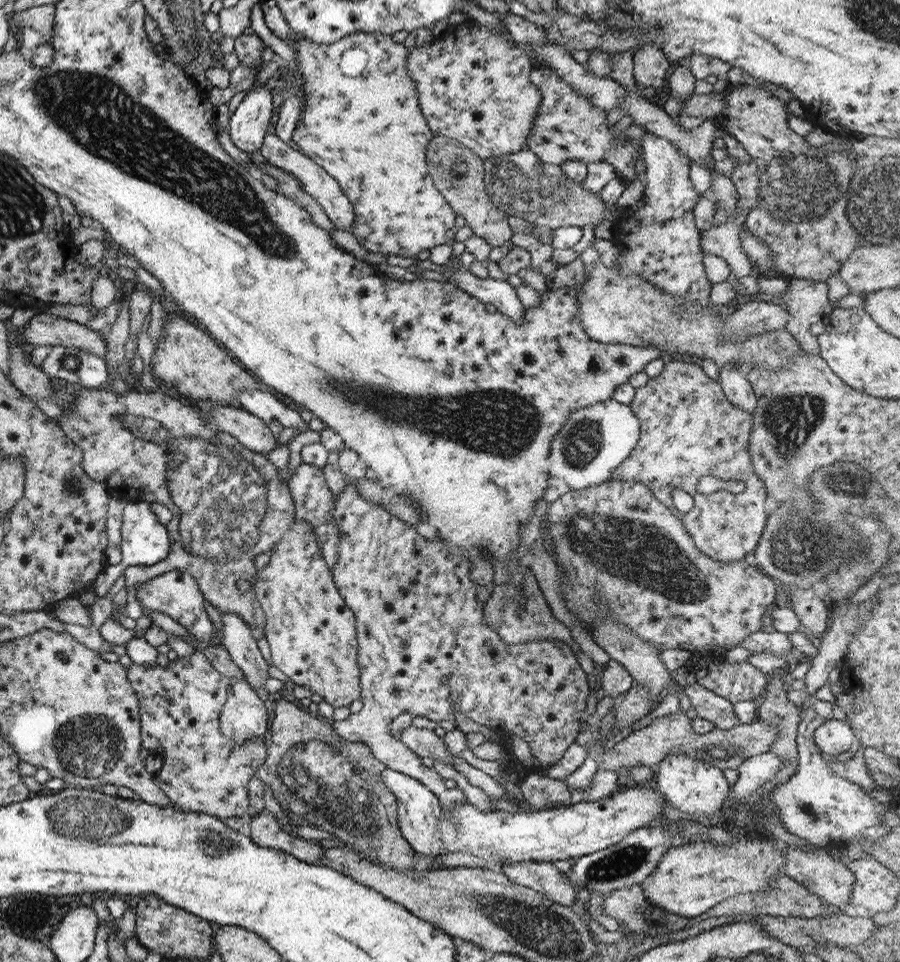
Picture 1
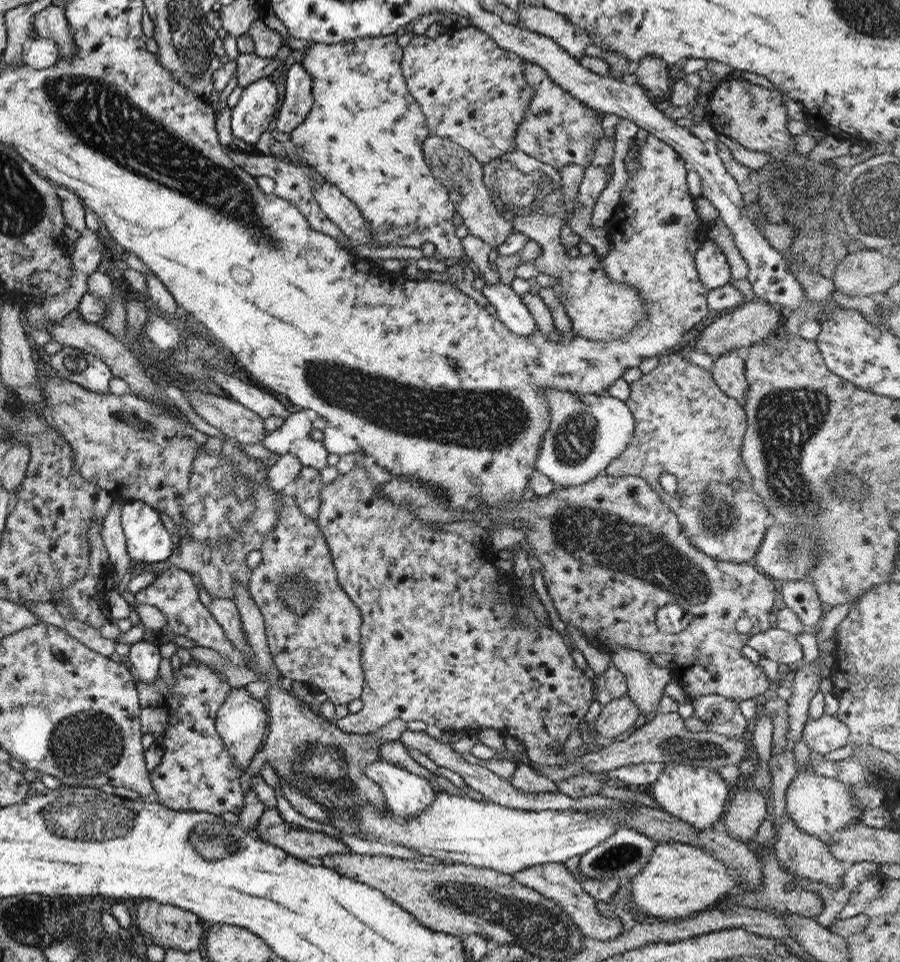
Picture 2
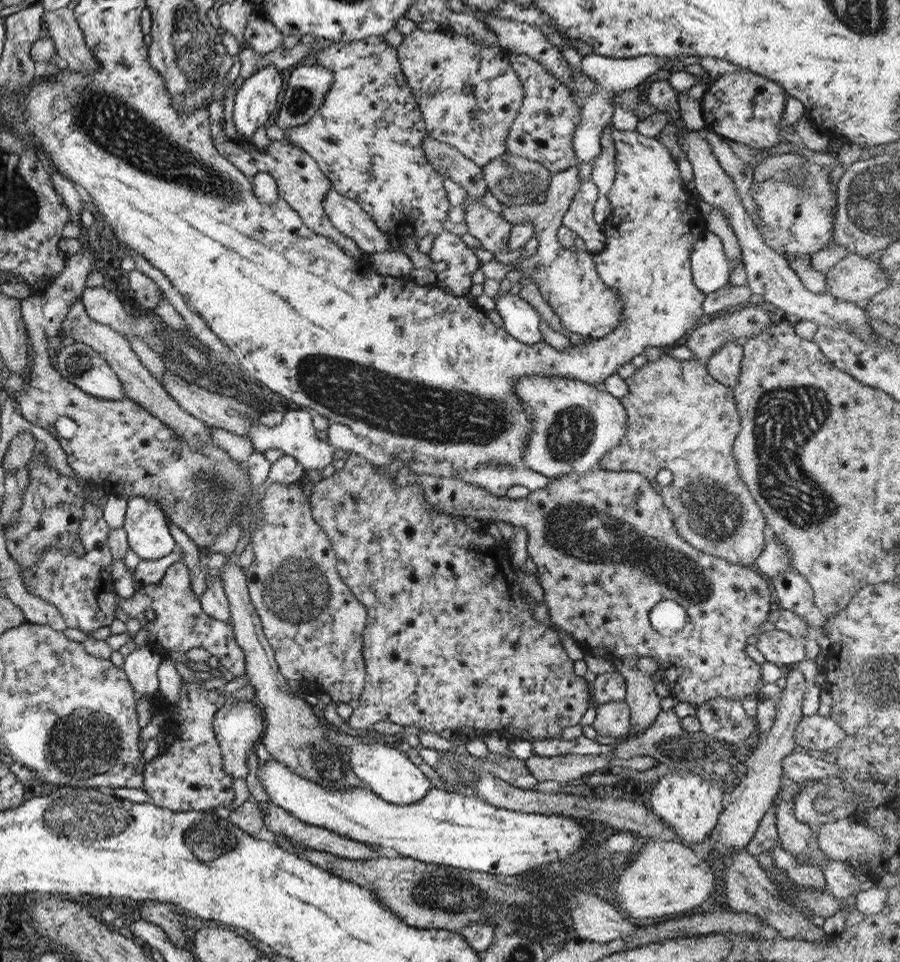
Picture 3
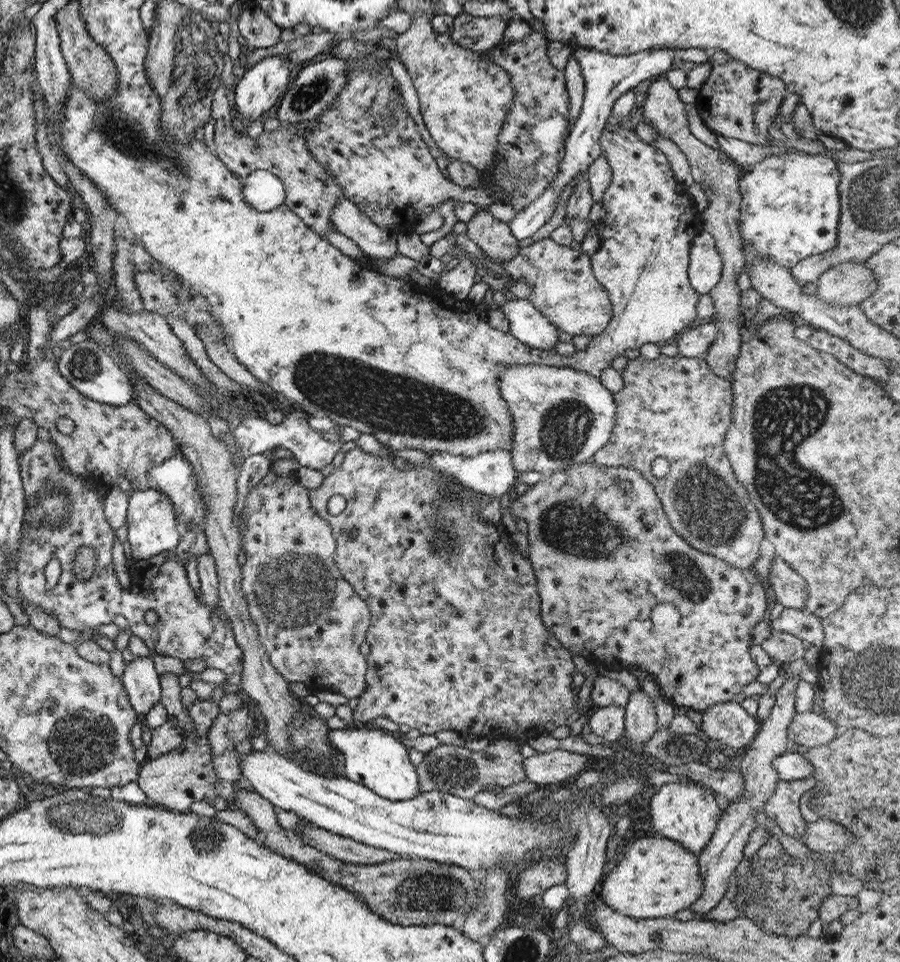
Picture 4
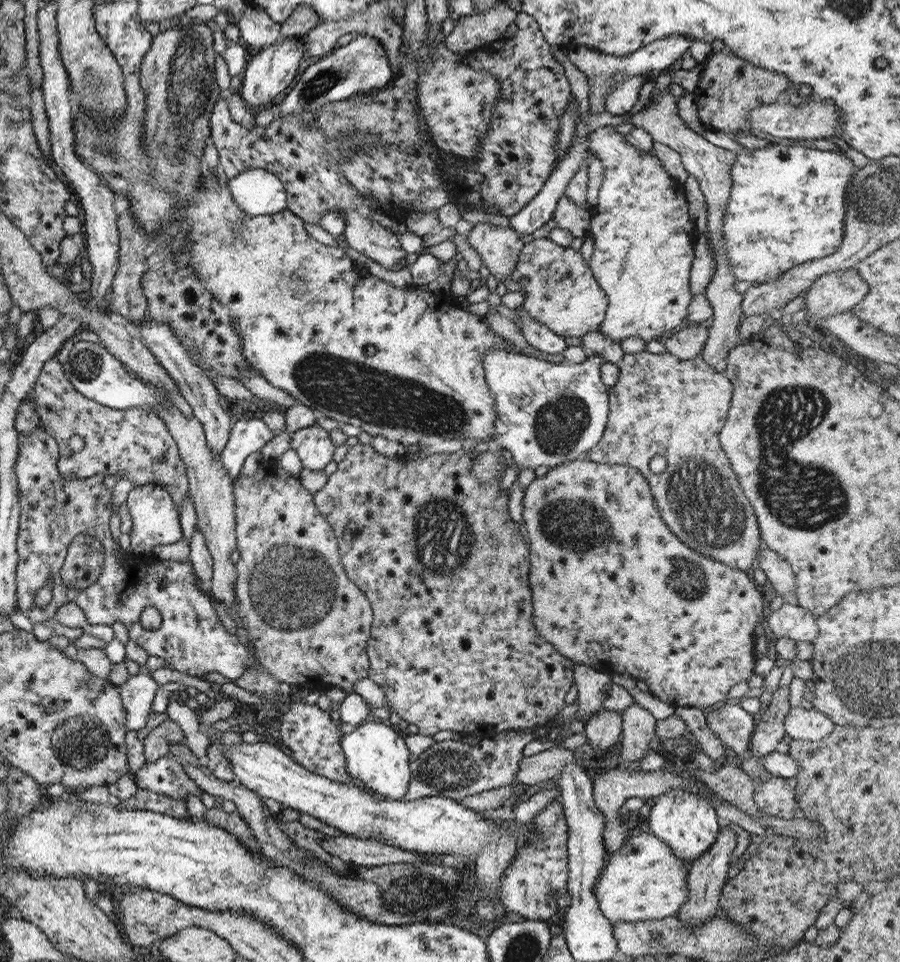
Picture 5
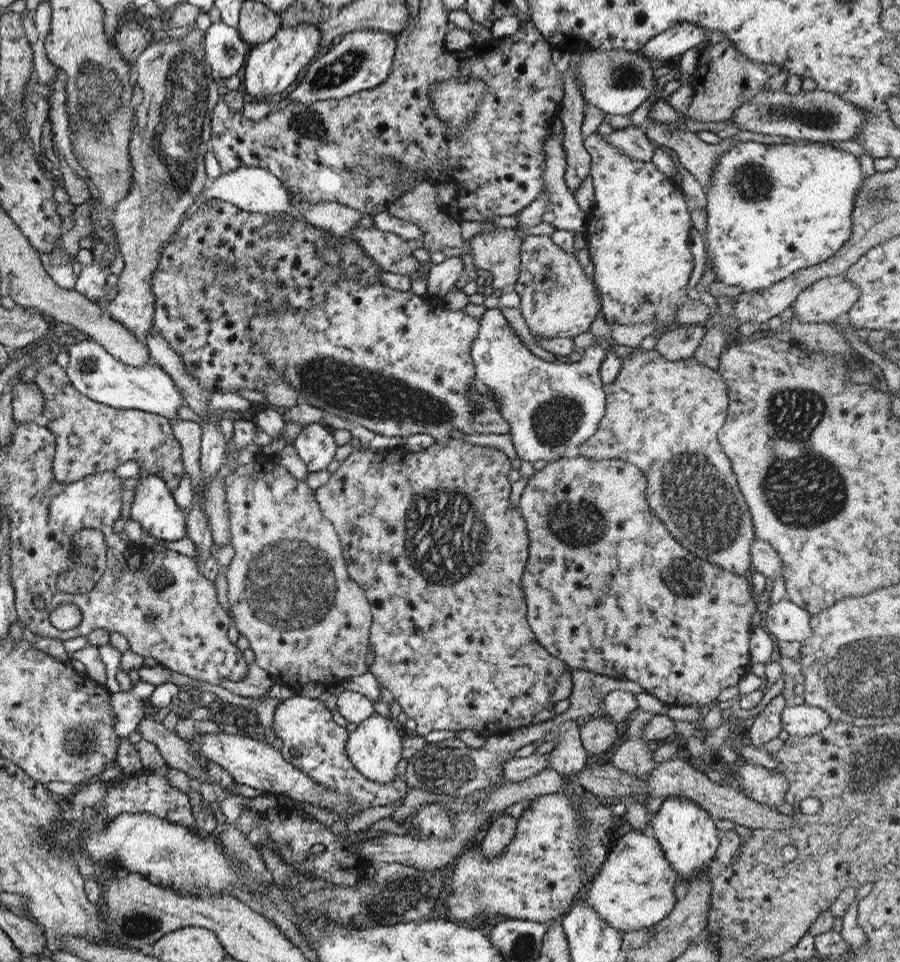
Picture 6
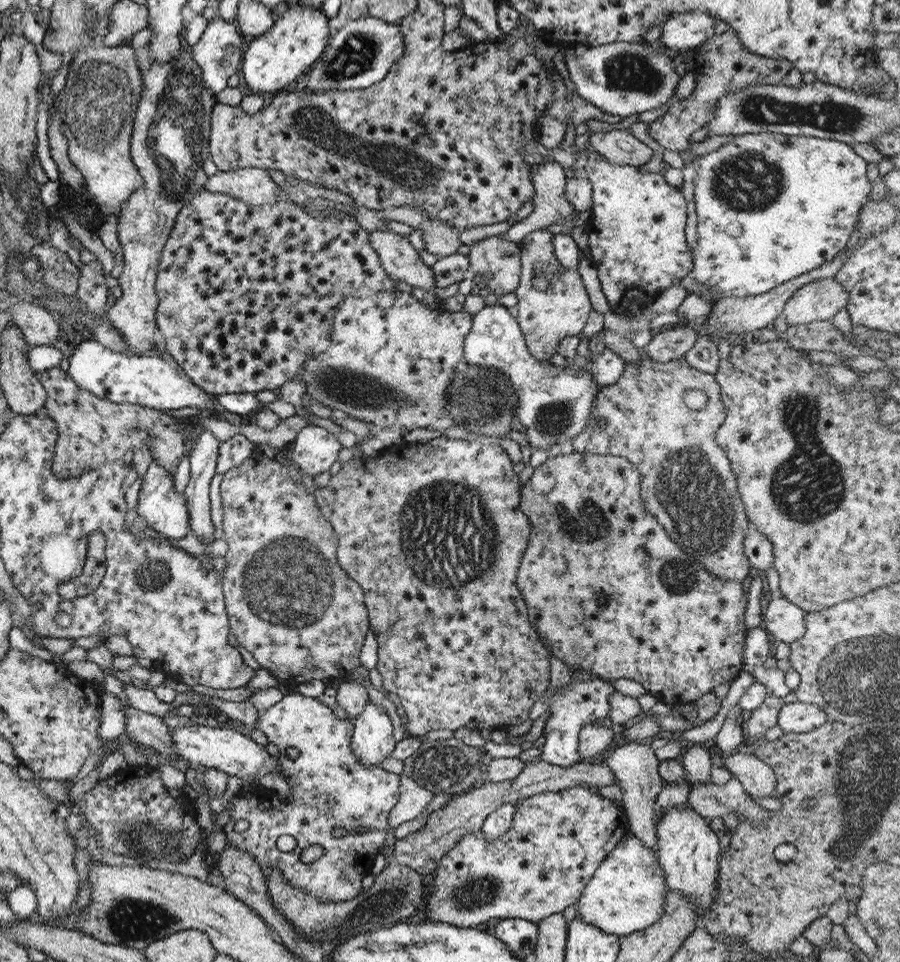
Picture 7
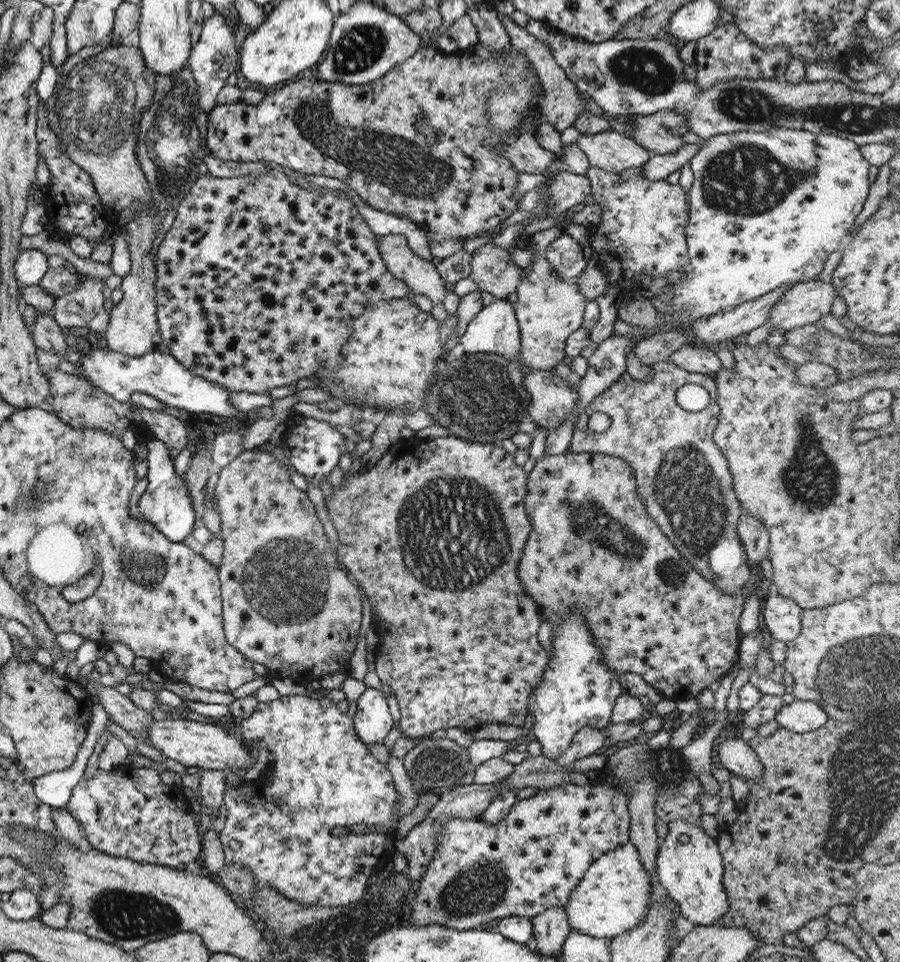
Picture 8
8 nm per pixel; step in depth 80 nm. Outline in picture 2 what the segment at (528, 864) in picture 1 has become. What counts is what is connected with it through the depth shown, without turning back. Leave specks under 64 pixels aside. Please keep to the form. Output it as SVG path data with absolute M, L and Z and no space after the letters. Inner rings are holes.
M545 863L530 866L512 875L518 884L536 890L544 898L556 902L571 918L580 934L587 939L606 941L620 935L622 924L614 917L601 915L595 908L595 899L583 891L576 878L561 863Z

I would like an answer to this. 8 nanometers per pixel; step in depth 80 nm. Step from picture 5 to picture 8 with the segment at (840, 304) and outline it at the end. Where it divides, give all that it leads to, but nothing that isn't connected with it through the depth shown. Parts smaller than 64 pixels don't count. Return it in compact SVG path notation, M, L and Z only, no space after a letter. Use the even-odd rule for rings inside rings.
M817 278L795 283L772 306L765 323L771 330L775 327L788 331L819 321L821 316L830 314L835 293L832 283Z

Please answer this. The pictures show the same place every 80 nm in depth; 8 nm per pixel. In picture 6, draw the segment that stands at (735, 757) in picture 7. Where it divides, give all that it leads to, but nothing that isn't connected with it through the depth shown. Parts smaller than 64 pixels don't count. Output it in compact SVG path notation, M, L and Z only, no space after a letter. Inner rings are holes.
M745 762L741 766L733 764L732 768L740 774L747 798L774 810L784 803L788 784L781 773L752 762Z

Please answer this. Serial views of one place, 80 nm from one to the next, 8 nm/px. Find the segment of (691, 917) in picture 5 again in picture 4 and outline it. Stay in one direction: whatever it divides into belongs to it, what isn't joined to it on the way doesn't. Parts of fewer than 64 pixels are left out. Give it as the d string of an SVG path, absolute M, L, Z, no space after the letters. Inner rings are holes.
M799 676L788 677L774 693L775 703L769 716L765 721L759 722L759 732L753 736L747 752L739 761L737 771L744 780L742 797L729 802L726 809L720 813L709 842L701 849L701 853L697 857L699 878L701 878L701 885L704 889L701 896L693 904L688 905L687 909L693 912L694 918L703 918L721 900L731 872L735 870L739 861L745 858L742 850L749 833L756 827L755 811L763 811L765 801L771 796L772 790L775 790L779 778L774 771L772 762L779 755L783 755L786 748L789 747L786 733L787 727L791 724L796 713L793 707L793 704L795 704L793 697L799 680Z

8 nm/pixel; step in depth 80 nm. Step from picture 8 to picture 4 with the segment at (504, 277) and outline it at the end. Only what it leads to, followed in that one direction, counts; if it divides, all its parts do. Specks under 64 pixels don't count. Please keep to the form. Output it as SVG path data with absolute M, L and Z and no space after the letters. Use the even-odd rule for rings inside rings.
M478 208L466 223L466 235L489 259L498 264L513 259L518 253L518 240L510 233L508 223L497 220L489 211Z

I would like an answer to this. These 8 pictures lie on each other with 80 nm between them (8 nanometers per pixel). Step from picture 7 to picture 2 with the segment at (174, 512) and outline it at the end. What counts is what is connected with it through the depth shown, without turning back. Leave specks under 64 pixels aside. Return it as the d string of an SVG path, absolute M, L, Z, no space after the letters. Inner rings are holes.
M134 499L124 503L119 513L126 553L131 560L151 564L165 560L173 552L175 541L169 537L154 508Z

